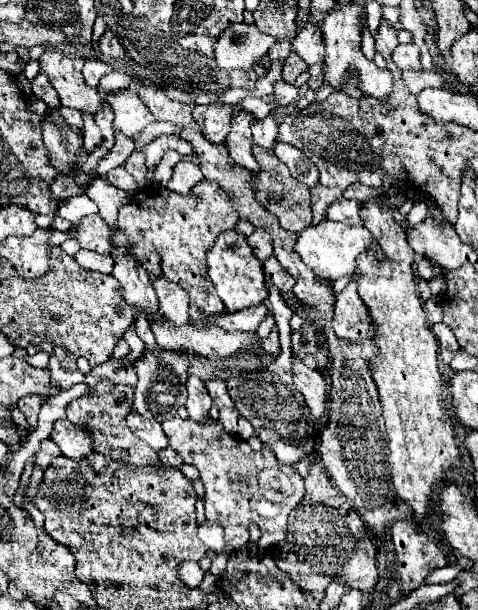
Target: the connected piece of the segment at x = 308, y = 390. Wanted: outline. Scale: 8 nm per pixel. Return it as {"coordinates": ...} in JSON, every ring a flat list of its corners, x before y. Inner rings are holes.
{"coordinates":[[293,355,293,379,295,379,295,387,303,393,313,419,321,419,327,401,325,377,319,371,307,367,301,357]]}

